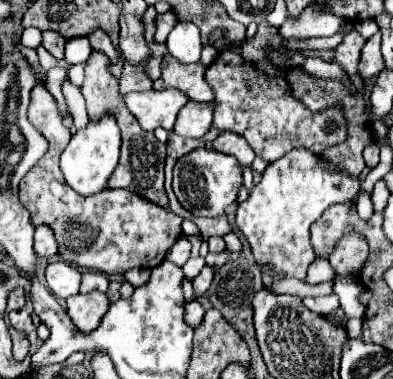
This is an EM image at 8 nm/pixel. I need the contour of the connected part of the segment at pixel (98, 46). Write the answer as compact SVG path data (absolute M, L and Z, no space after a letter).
M96 30L94 34L90 34L90 36L88 36L88 40L90 40L92 48L94 48L94 50L104 52L104 54L110 58L110 62L112 62L112 64L116 64L116 62L118 62L118 52L116 52L116 48L112 46L112 42L110 42L108 34L104 34L104 30Z

